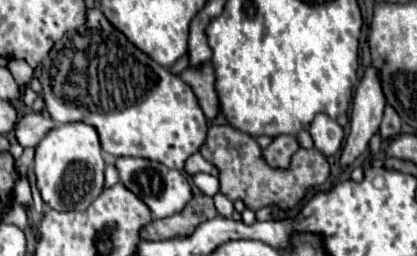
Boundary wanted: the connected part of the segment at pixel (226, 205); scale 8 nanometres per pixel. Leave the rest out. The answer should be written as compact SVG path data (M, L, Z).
M221 192L215 194L215 208L225 218L231 218L231 214L233 214L233 202L225 194L221 194Z

